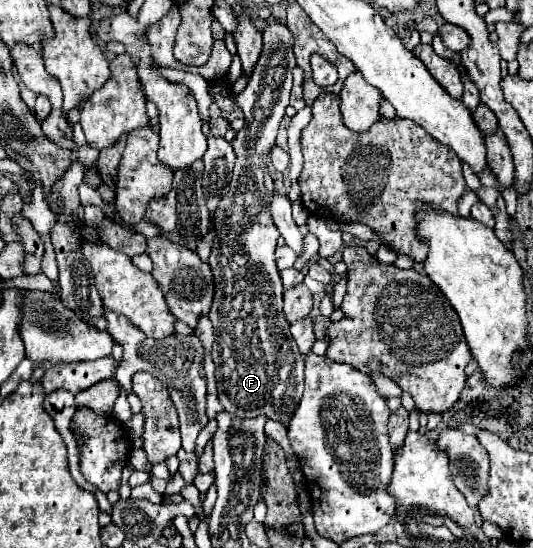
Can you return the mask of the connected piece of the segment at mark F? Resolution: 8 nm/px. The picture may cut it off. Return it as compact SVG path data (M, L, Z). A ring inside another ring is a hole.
M269 21L263 29L263 51L257 67L253 67L247 87L237 95L245 127L231 143L237 161L231 191L213 217L217 239L209 257L215 279L215 299L209 311L215 327L211 357L217 367L219 403L227 413L237 417L267 415L285 425L303 395L305 357L297 353L297 345L289 337L289 321L283 315L283 285L273 255L279 233L273 217L269 217L269 197L273 197L275 185L267 163L285 107L289 105L293 67L293 35L289 27L281 21Z

